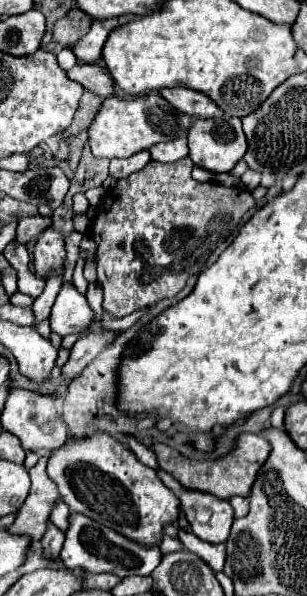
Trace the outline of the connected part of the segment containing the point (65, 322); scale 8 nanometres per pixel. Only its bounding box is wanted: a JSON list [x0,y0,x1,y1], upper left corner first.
[50,284,94,336]

